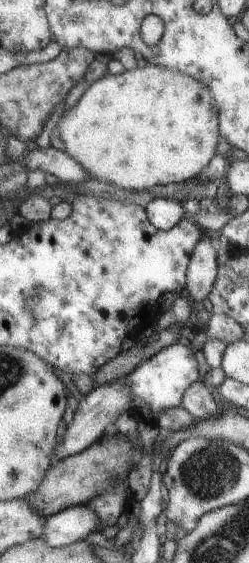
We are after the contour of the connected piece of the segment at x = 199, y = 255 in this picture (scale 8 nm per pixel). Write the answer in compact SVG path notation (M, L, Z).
M203 236L192 255L190 255L190 263L186 269L186 294L185 296L191 303L201 302L206 299L212 283L214 283L217 273L216 251L210 243L213 239Z

